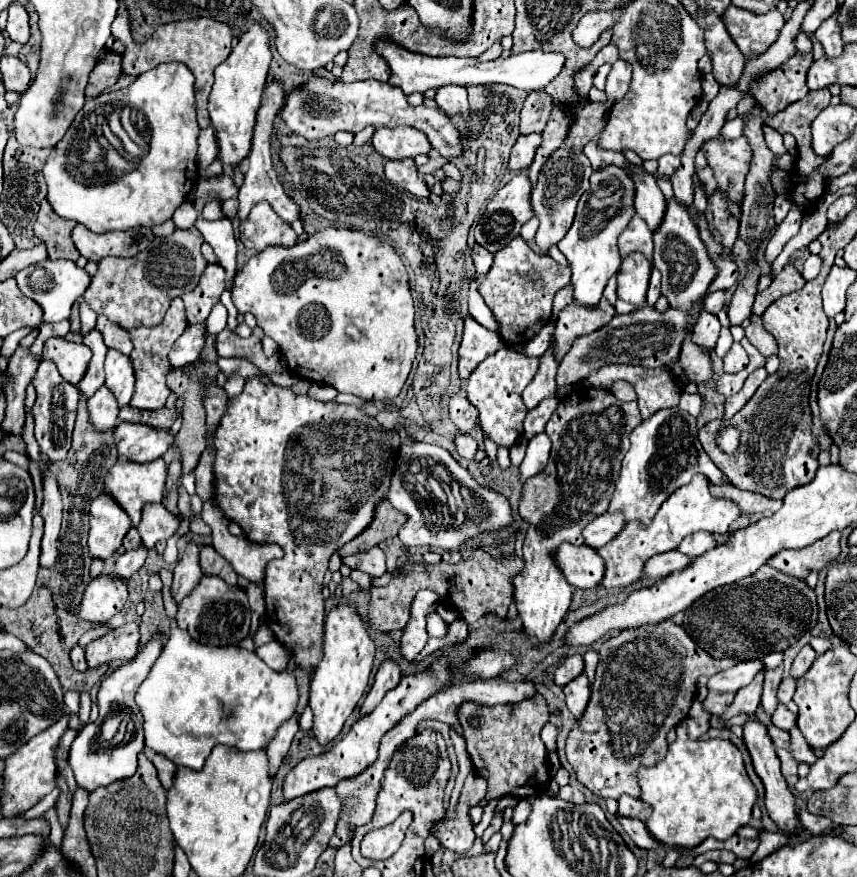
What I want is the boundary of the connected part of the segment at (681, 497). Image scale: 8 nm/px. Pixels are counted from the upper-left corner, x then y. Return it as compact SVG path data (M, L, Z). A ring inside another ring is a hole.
M694 475L692 481L680 489L676 489L654 515L648 527L642 527L638 521L632 521L624 527L624 531L612 539L606 547L598 549L598 555L606 563L606 575L602 585L604 587L622 587L642 577L642 561L650 559L656 553L672 551L680 545L680 541L694 533L694 531L712 531L712 533L728 533L732 521L742 515L740 507L730 499L720 499L710 493L710 479L706 475Z

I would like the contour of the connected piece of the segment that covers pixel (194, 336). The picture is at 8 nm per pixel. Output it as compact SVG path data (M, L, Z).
M206 323L188 325L184 335L174 343L168 359L174 367L182 367L184 363L194 363L200 359L206 345Z

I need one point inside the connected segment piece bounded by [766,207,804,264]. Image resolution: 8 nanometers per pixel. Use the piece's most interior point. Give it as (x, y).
(790, 226)

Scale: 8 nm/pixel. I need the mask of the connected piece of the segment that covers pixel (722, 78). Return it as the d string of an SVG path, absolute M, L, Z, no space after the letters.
M708 15L708 35L706 49L714 59L714 77L720 85L736 83L740 79L740 71L746 65L746 57L740 55L740 49L736 43L732 43L732 37L728 35L722 19L716 19L716 15Z

